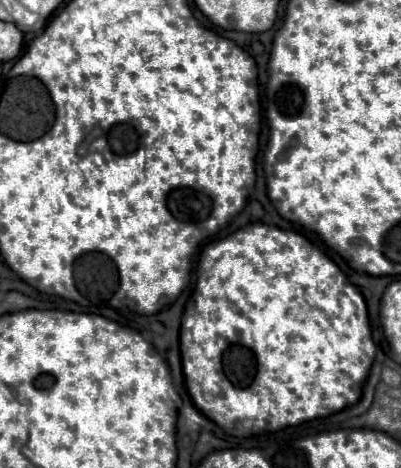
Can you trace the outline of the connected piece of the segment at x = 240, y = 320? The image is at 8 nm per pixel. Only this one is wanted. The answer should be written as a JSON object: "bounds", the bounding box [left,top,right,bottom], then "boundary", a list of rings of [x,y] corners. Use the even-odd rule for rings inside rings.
{"bounds":[180,223,376,437],"boundary":[[[249,223],[243,229],[235,231],[233,235],[229,235],[217,243],[207,245],[201,259],[199,259],[197,275],[198,280],[194,293],[186,304],[182,318],[180,351],[187,391],[195,403],[195,407],[205,417],[209,417],[211,421],[215,421],[219,427],[223,427],[225,431],[229,431],[235,437],[250,437],[261,432],[279,431],[283,427],[301,425],[303,421],[311,421],[311,419],[319,419],[319,417],[327,417],[331,413],[337,413],[349,405],[349,393],[351,393],[351,405],[359,401],[363,383],[369,375],[376,353],[376,345],[371,336],[367,306],[357,287],[351,285],[340,268],[319,247],[311,245],[309,239],[305,239],[301,233],[283,231],[275,225]],[[307,305],[315,305],[317,311],[321,311],[321,313],[305,309]]]}

